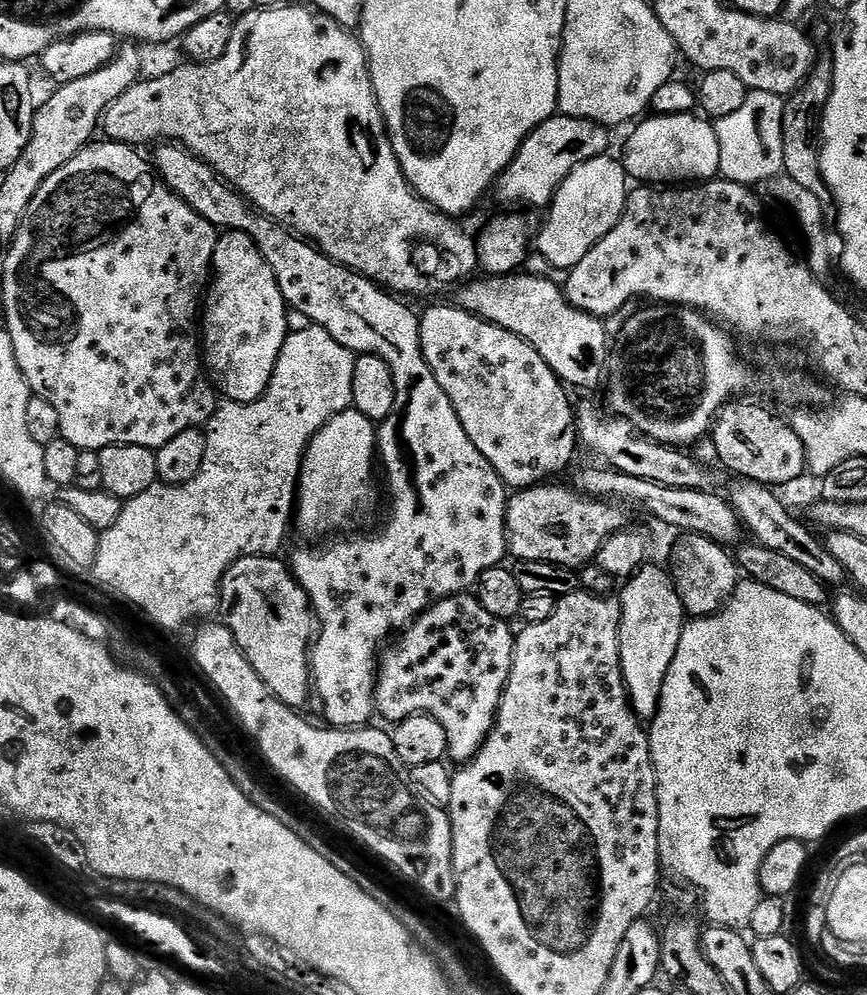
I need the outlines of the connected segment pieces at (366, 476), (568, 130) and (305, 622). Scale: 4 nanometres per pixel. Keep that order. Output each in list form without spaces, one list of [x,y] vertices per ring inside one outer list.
[[[353,407],[330,418],[304,451],[294,509],[295,527],[300,527],[308,536],[323,538],[343,533],[347,529],[344,527],[376,500],[372,467],[377,464],[378,428],[373,420]]]
[[[552,116],[542,122],[520,147],[520,153],[513,158],[510,166],[496,179],[494,196],[504,206],[520,206],[529,204],[532,208],[547,209],[552,203],[557,188],[562,186],[565,178],[582,162],[590,162],[590,158],[598,158],[608,151],[609,129],[602,124],[589,120],[579,120],[573,116]]]
[[[272,554],[247,556],[234,562],[226,570],[220,583],[219,615],[222,622],[230,630],[236,645],[242,650],[244,657],[254,666],[258,678],[276,699],[281,700],[287,708],[303,709],[308,696],[313,695],[312,677],[310,675],[310,645],[314,640],[314,613],[308,603],[306,590],[292,574],[292,569]]]

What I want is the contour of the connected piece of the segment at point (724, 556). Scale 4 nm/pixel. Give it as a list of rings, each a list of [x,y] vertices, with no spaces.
[[[681,533],[670,554],[669,571],[676,593],[689,617],[700,619],[719,612],[728,603],[740,583],[739,565],[735,557],[721,544],[694,533]]]

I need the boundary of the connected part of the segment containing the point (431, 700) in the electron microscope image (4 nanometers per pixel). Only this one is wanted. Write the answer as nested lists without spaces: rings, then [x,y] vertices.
[[[475,595],[448,596],[436,601],[399,633],[397,644],[389,643],[379,653],[376,669],[377,713],[391,722],[418,715],[434,718],[438,726],[446,730],[447,759],[456,766],[467,764],[476,757],[496,722],[496,711],[500,709],[500,699],[510,678],[512,656],[516,653],[516,636],[512,627],[509,621],[490,614],[490,610],[482,607]]]

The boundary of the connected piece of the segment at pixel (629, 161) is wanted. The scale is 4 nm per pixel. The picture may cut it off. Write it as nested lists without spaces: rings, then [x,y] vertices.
[[[652,114],[642,120],[626,144],[622,163],[629,177],[644,186],[684,186],[689,182],[715,180],[721,175],[718,134],[700,114]]]

